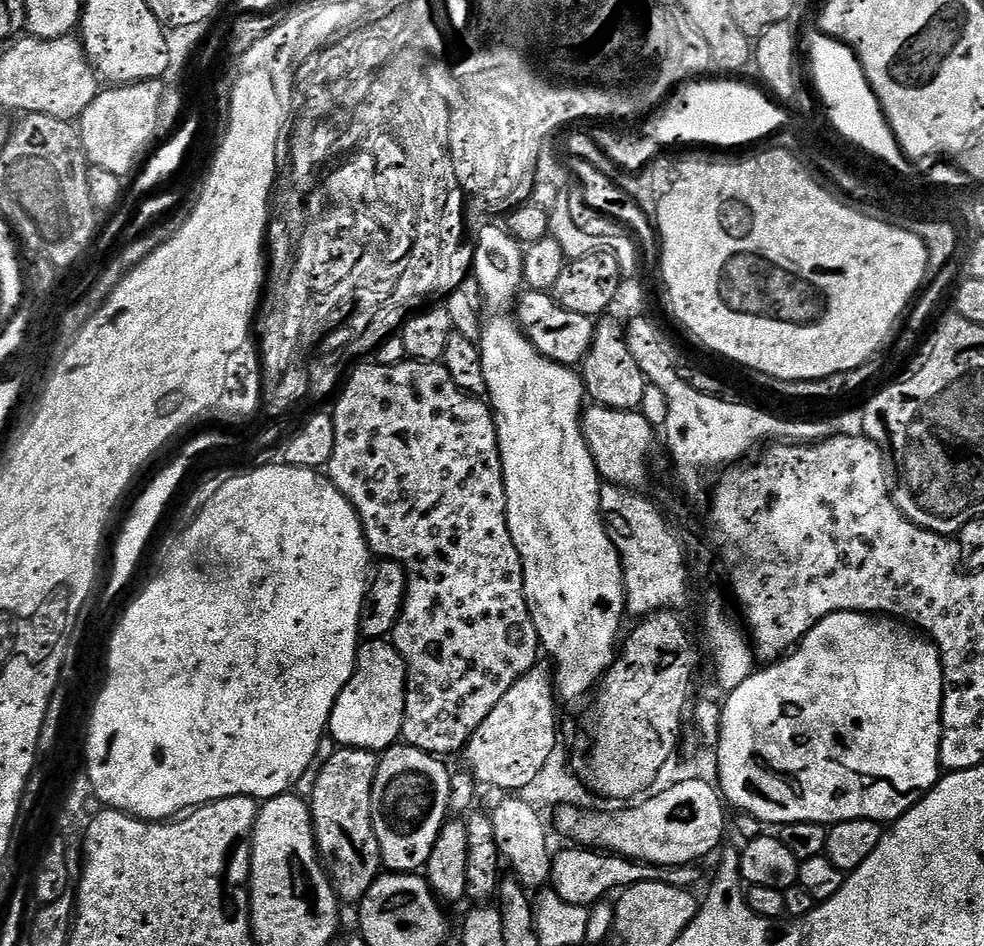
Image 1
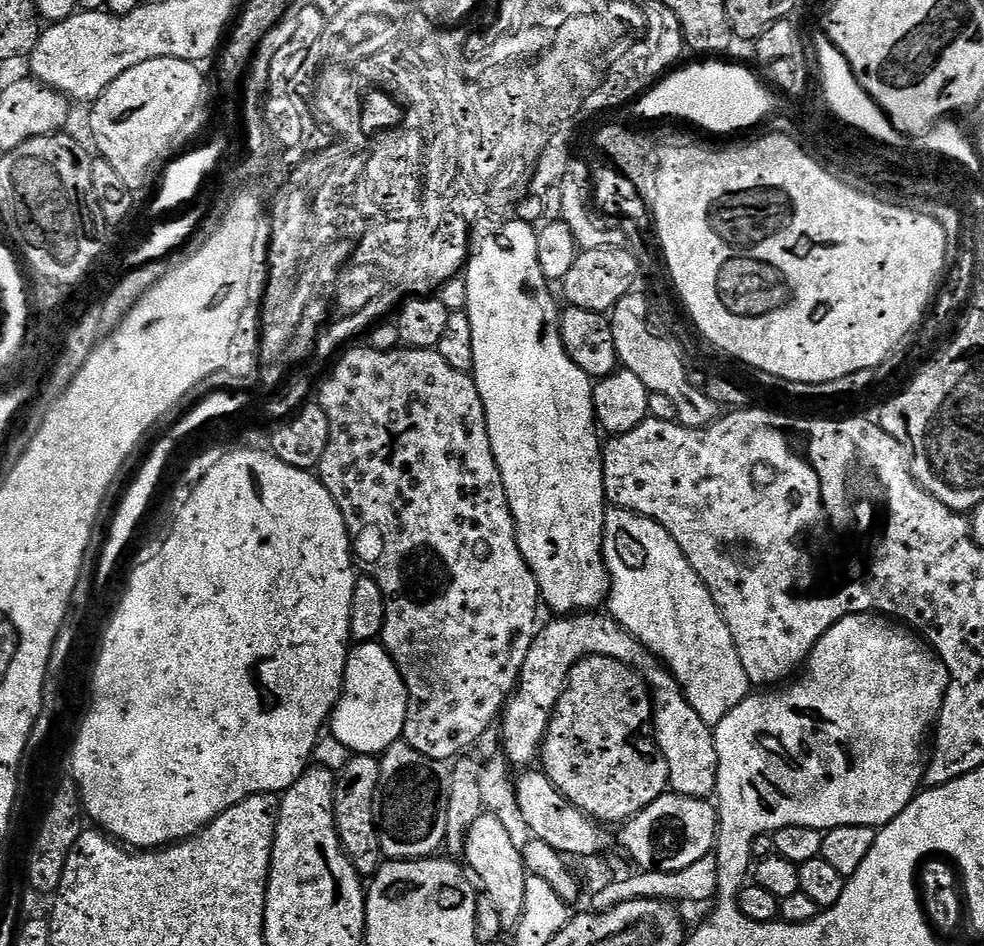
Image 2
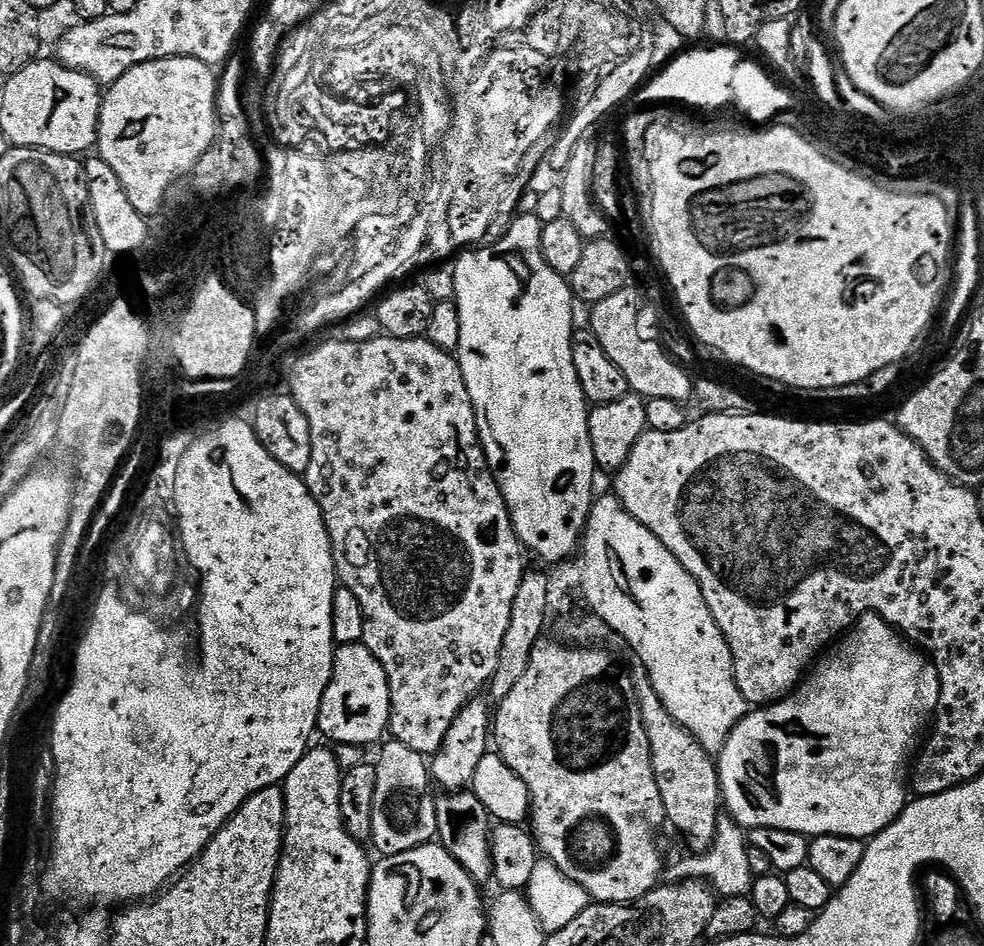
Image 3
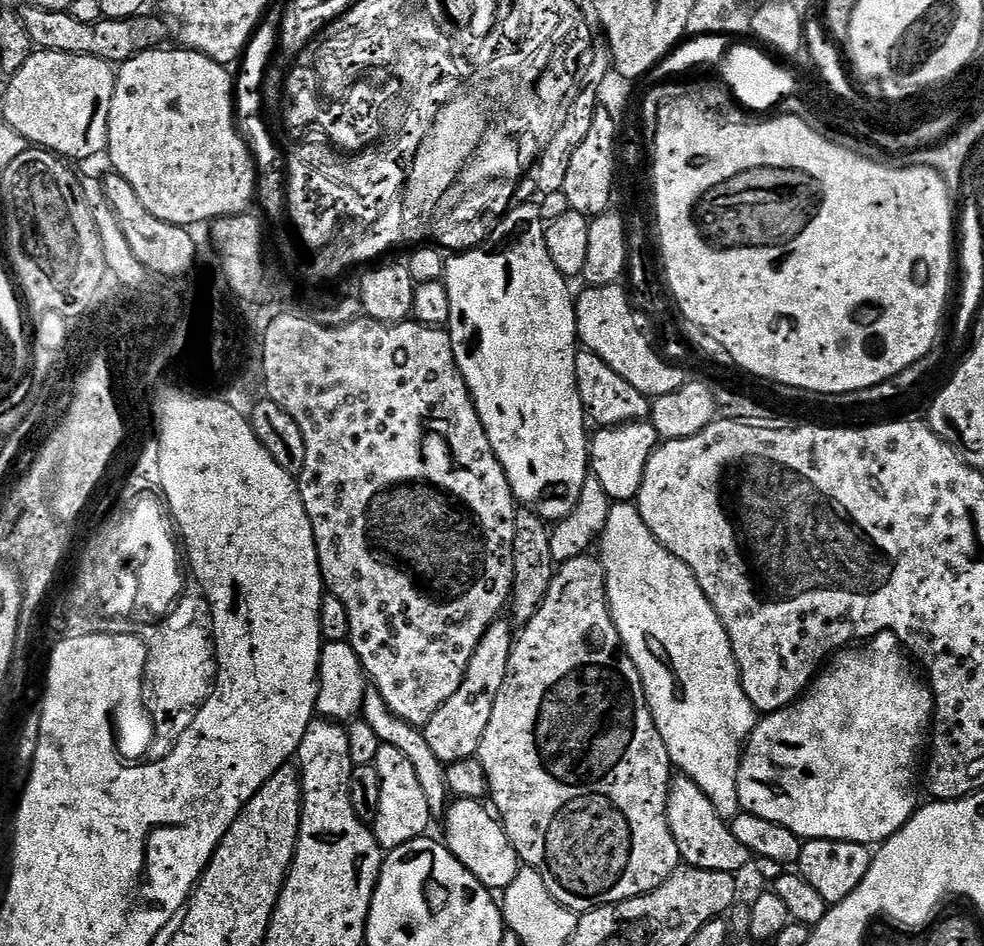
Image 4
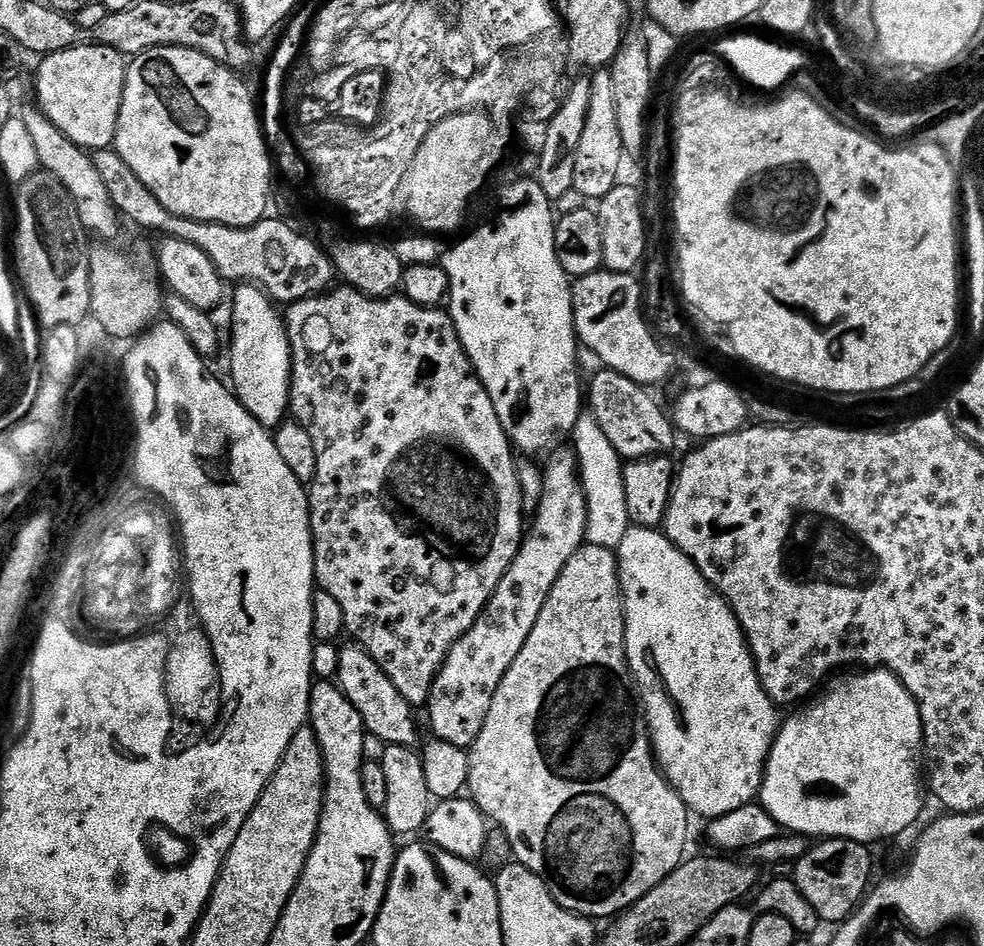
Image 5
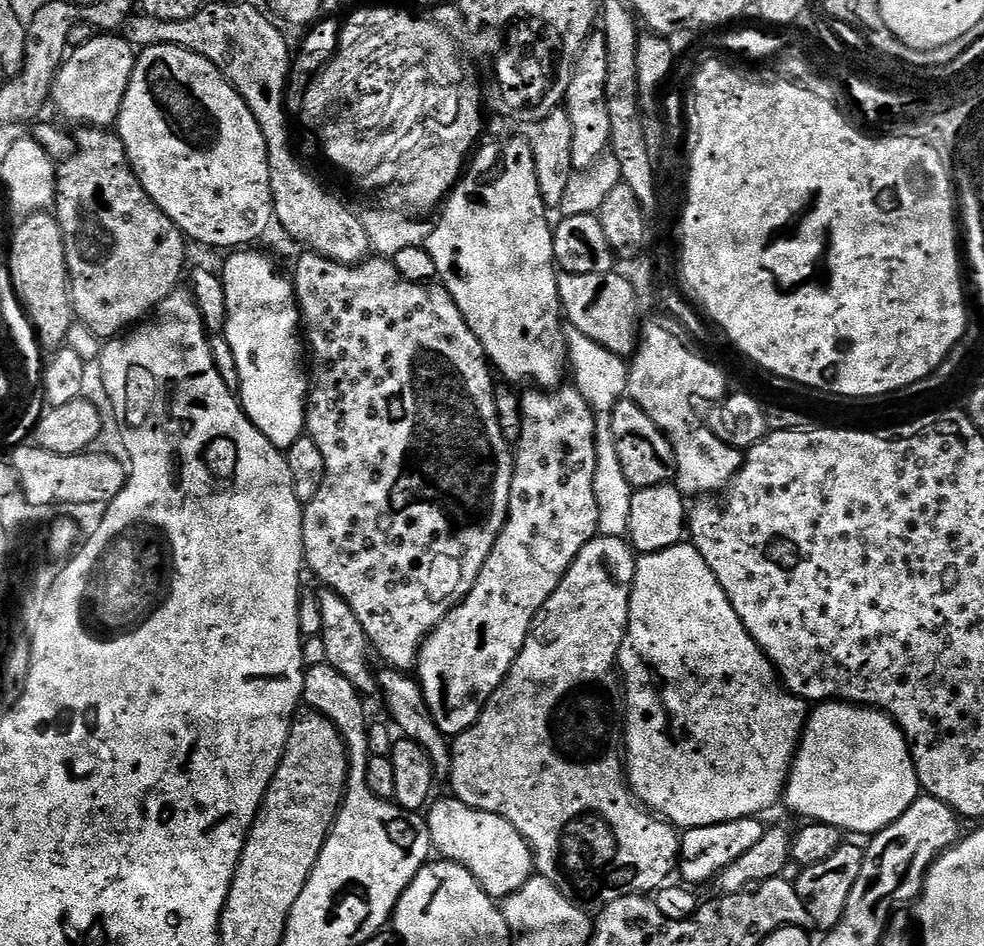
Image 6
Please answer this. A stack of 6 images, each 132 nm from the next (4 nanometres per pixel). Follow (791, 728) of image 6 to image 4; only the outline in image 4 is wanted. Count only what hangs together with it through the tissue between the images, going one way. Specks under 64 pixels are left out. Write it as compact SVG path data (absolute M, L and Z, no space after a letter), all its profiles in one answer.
M613 503L606 518L604 534L598 541L599 548L598 559L604 565L608 591L608 609L620 635L620 643L642 678L652 711L652 723L658 726L662 742L666 742L668 756L673 765L683 775L689 776L710 802L714 802L721 816L731 818L738 811L740 757L749 736L756 729L758 713L750 698L746 698L746 690L742 690L730 638L694 574L656 541L635 503Z

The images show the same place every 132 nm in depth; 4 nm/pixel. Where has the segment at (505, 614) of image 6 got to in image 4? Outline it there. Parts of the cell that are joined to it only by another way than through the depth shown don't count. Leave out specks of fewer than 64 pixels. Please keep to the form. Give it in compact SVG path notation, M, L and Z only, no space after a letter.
M504 618L495 620L478 642L478 648L466 666L462 686L454 690L454 698L450 698L450 702L442 702L442 706L438 706L438 714L434 714L434 718L424 725L422 731L426 742L430 742L430 750L434 750L445 766L459 760L473 759L479 753L480 739L482 734L486 734L490 714L494 714L494 702L502 690L502 682L506 682L513 643L513 625Z

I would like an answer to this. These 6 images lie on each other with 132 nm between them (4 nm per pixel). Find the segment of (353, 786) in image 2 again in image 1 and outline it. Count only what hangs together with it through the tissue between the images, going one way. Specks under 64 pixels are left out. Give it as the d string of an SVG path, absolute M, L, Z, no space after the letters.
M337 747L335 754L320 768L320 777L310 797L316 851L332 882L332 889L345 905L363 900L382 872L380 847L372 821L372 791L379 765L380 756L375 752Z

